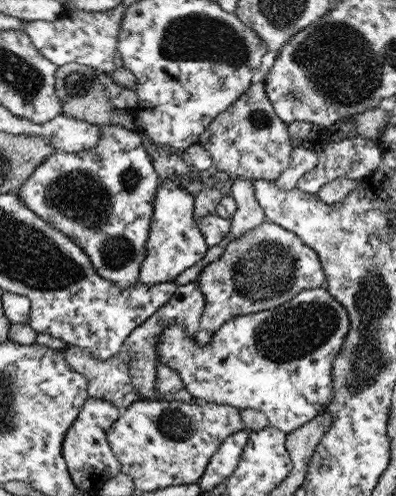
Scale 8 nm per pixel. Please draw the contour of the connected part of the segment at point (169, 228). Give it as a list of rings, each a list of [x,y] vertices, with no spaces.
[[[166,179],[157,188],[152,224],[146,243],[146,257],[140,267],[140,283],[160,284],[170,282],[184,270],[192,268],[206,256],[209,246],[194,221],[195,197],[180,183]]]

